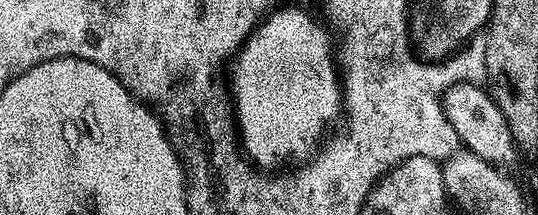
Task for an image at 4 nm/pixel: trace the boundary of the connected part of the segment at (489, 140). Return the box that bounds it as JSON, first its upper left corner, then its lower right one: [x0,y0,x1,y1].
[442,81,518,166]

